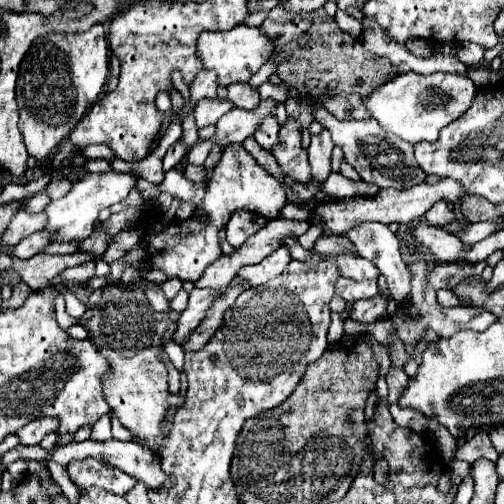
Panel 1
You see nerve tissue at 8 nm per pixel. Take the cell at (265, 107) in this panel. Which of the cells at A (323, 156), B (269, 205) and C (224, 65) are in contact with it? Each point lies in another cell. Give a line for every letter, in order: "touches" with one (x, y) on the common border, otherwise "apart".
A: apart
B: touches (232, 143)
C: apart

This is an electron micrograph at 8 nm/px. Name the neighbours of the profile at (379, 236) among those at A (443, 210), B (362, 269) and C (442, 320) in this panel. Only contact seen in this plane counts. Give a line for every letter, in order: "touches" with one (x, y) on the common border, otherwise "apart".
A: apart
B: touches (371, 262)
C: touches (410, 283)

